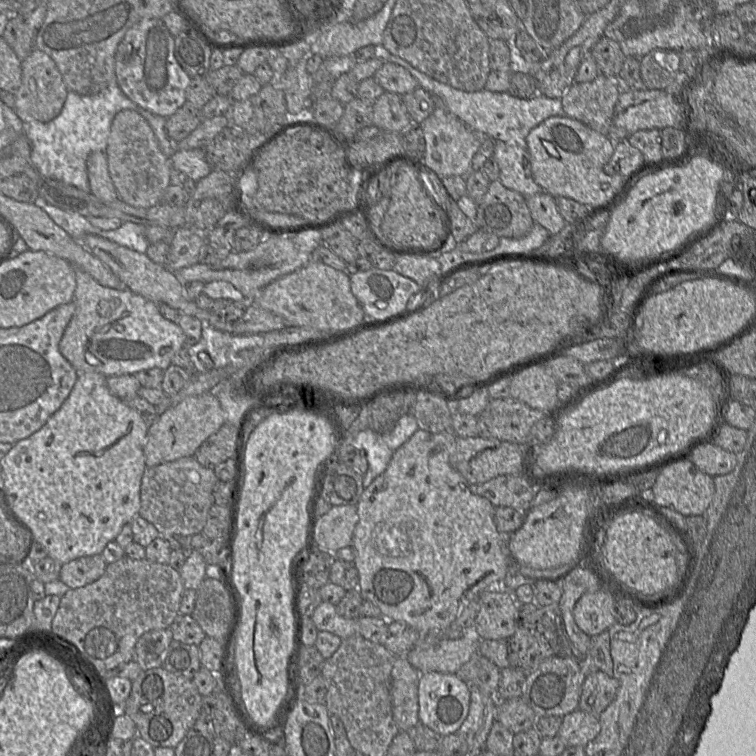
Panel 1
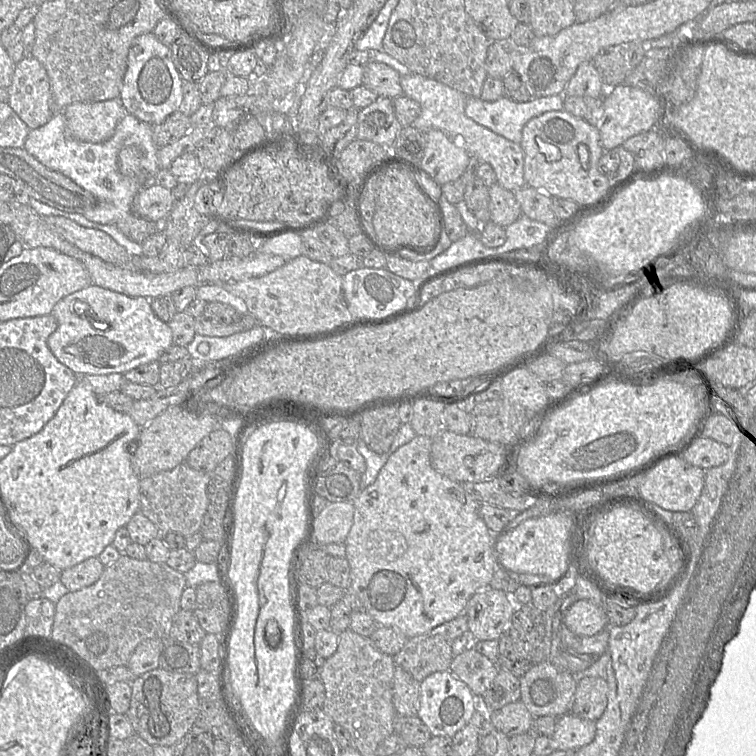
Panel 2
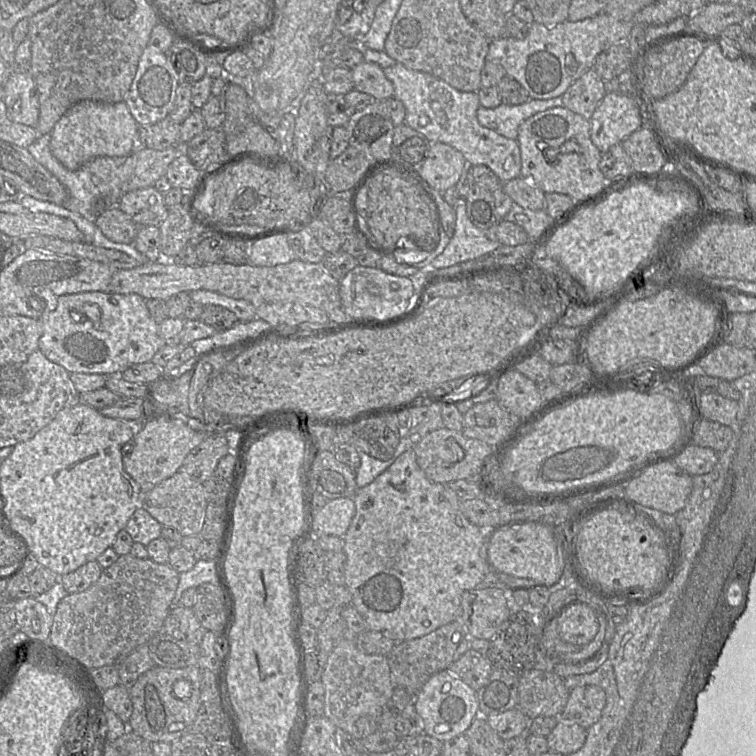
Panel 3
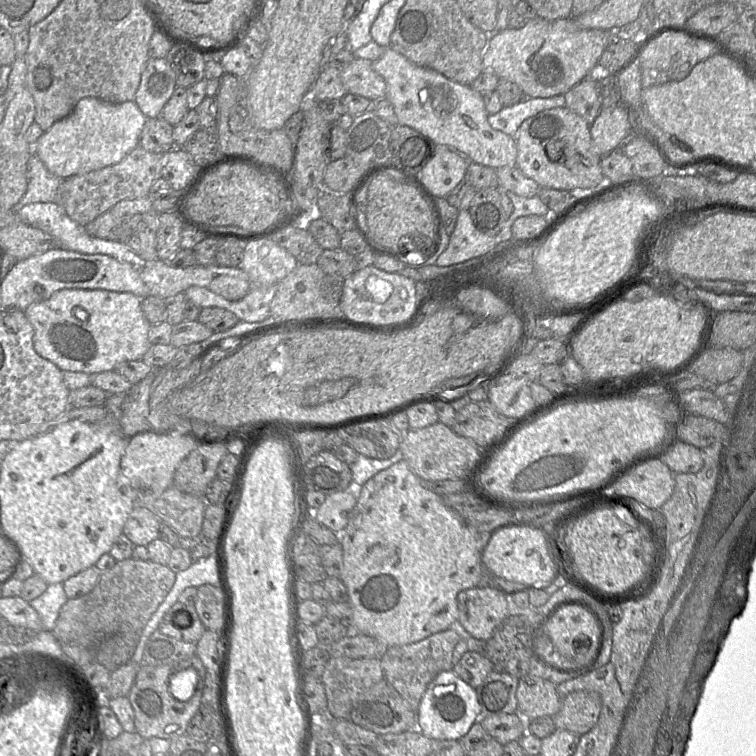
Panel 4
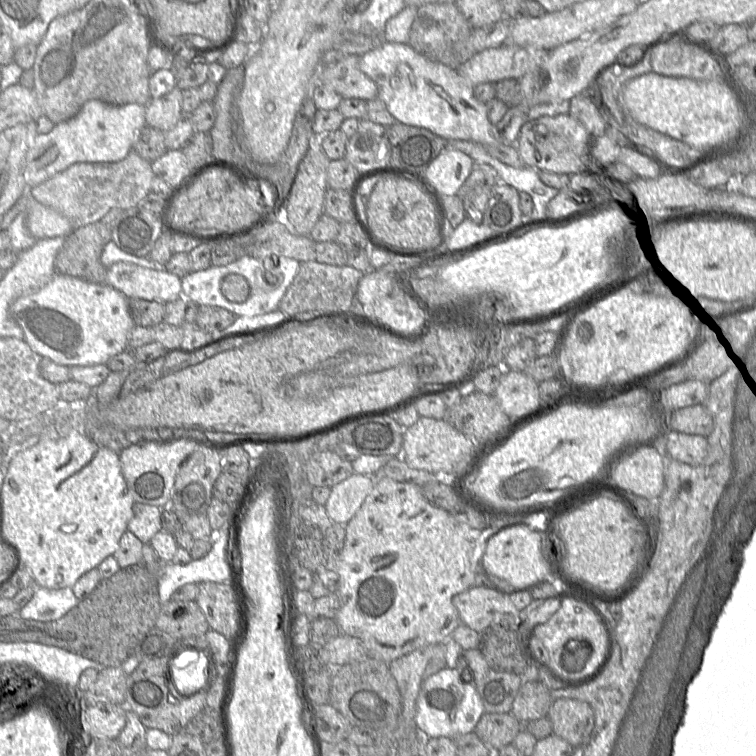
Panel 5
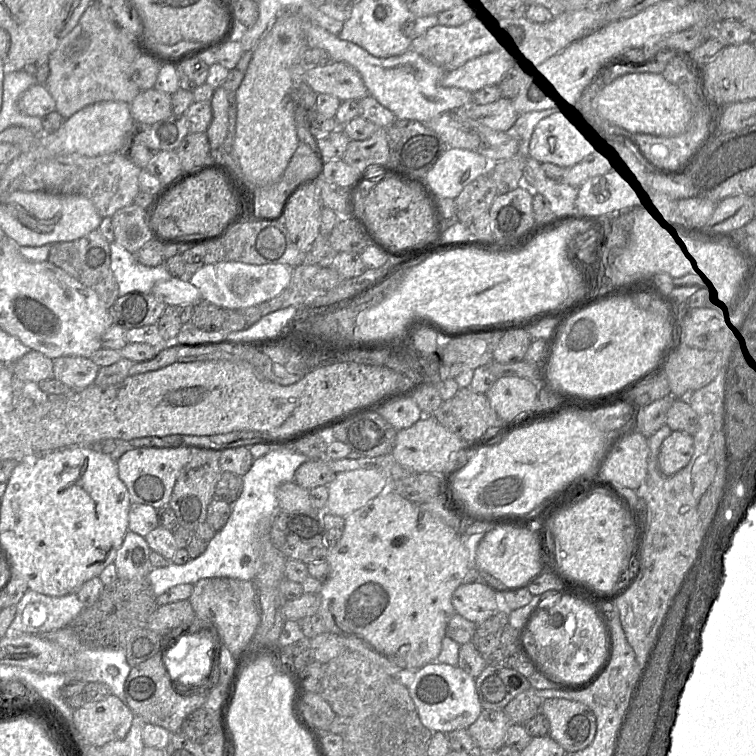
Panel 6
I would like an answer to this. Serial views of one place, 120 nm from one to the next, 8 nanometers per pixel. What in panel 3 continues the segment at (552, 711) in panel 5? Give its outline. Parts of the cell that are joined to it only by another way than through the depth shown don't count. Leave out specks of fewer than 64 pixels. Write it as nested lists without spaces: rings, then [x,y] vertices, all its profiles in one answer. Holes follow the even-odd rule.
[[[597,685],[573,687],[559,719],[589,728],[601,716],[605,702],[606,694]]]

